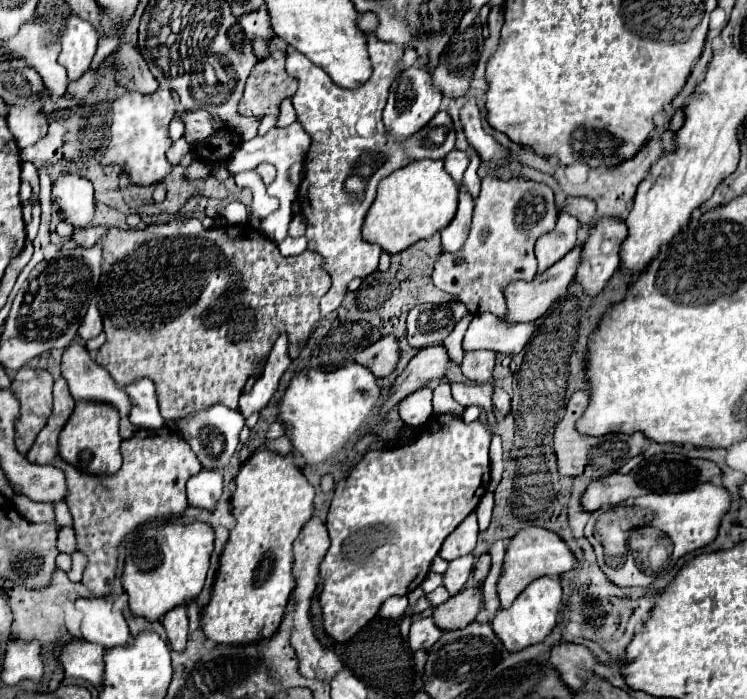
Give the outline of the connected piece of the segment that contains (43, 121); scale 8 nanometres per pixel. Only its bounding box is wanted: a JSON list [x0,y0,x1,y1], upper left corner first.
[8,104,48,148]

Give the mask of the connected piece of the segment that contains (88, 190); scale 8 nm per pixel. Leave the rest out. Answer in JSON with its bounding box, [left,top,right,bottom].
[52,174,94,226]

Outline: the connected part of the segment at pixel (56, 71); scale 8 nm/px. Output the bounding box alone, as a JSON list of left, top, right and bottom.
[2,16,68,100]

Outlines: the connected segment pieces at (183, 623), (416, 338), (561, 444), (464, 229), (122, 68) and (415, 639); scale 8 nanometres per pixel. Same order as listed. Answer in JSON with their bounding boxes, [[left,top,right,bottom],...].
[[162,606,188,652],[408,302,468,348],[554,390,646,480],[442,184,474,252],[116,44,158,94],[410,618,442,650]]

